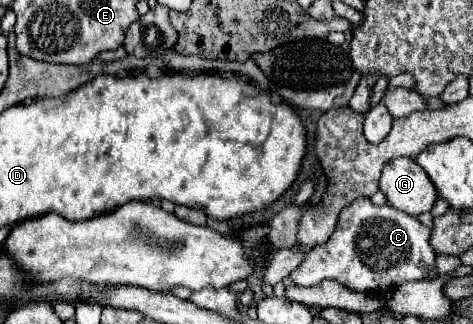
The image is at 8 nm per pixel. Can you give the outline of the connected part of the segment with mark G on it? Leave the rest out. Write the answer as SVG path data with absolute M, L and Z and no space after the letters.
M412 158L390 160L382 170L380 190L384 192L388 206L410 216L428 212L438 200L434 184L430 184L426 172L422 172Z

